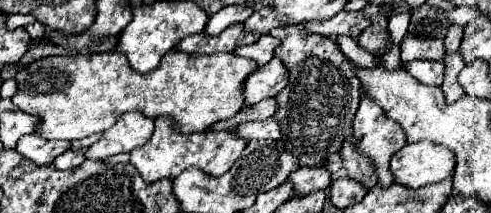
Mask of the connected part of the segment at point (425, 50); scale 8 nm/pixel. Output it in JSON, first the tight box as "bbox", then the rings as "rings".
{"bbox":[401,35,445,63],"rings":[[[405,35],[401,41],[401,59],[403,63],[423,59],[423,61],[443,61],[445,49],[443,41],[439,39],[417,39],[411,35]]]}

